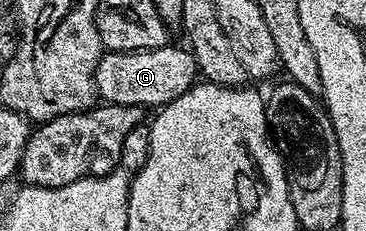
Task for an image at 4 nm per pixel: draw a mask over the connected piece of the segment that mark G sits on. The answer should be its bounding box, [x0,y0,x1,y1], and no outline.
[94,44,200,108]

